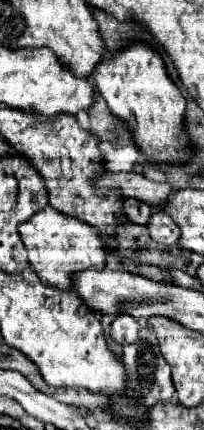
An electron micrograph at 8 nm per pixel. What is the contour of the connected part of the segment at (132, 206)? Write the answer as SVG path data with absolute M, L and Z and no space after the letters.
M124 198L124 214L136 224L146 224L148 216L152 214L152 206L136 198Z

